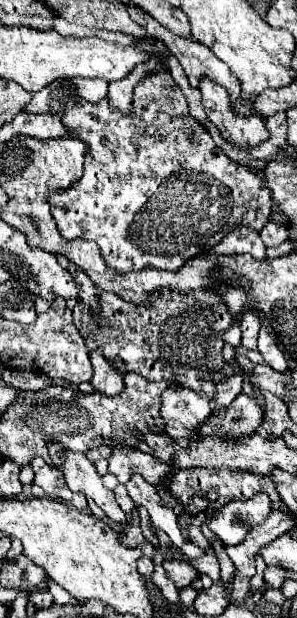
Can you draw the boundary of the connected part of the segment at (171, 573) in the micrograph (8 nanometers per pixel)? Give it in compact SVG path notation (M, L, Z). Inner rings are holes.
M165 560L163 568L167 570L167 576L171 580L175 580L177 588L185 588L185 586L189 586L197 578L197 570L191 564L187 564L187 562L179 562L179 560L167 562Z

